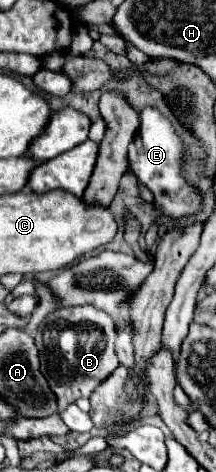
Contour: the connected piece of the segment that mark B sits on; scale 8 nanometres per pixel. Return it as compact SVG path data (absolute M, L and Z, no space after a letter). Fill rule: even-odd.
M91 304L61 308L51 312L35 332L35 346L41 356L41 374L47 378L49 388L57 396L59 412L65 412L69 404L79 398L89 398L97 384L105 382L113 368L119 366L115 354L117 322L107 312L93 308Z

